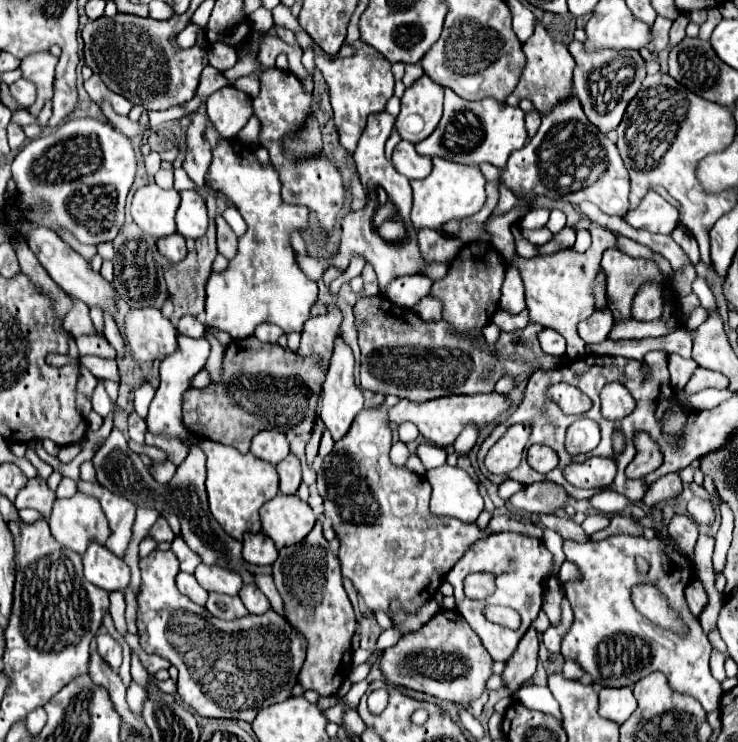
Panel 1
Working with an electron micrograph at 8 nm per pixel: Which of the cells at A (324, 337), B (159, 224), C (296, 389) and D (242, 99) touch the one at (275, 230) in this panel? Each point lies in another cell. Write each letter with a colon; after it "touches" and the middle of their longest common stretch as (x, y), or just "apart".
A: touches (303, 323)
B: apart
C: touches (244, 338)
D: touches (227, 138)

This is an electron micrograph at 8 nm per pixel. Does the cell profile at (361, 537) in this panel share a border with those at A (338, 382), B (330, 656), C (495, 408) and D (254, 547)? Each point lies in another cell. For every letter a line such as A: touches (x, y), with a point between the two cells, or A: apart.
A: touches (350, 426)
B: touches (340, 565)
C: touches (387, 417)
D: apart

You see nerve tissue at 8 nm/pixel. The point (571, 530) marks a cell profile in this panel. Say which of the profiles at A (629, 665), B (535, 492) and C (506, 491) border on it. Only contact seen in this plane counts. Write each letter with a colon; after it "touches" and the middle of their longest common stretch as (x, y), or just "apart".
A: touches (576, 540)
B: touches (546, 513)
C: apart

